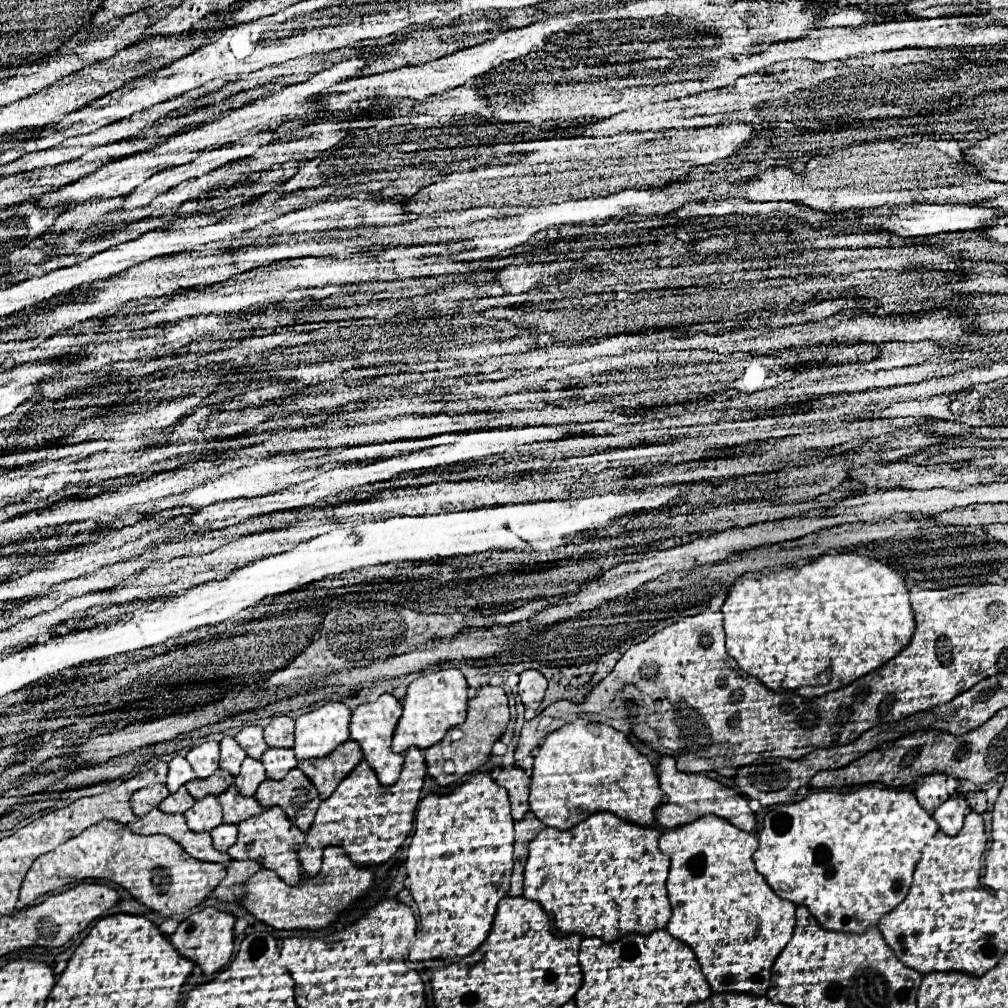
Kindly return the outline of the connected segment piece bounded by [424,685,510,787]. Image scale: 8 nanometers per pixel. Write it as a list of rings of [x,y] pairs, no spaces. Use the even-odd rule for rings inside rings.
[[[492,685],[480,687],[476,697],[468,699],[468,717],[460,725],[460,731],[464,735],[456,741],[446,735],[440,743],[424,749],[428,775],[432,775],[438,781],[438,785],[446,787],[446,785],[456,783],[466,773],[476,771],[480,765],[486,763],[486,759],[492,751],[492,743],[506,731],[508,719],[510,719],[510,711],[508,711],[508,699],[506,699],[504,689],[502,687],[492,687]]]

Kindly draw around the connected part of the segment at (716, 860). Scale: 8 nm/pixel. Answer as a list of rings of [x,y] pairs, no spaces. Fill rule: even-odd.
[[[702,815],[690,823],[678,825],[676,829],[664,829],[660,837],[662,853],[670,855],[668,899],[672,905],[672,917],[666,931],[692,947],[714,993],[766,995],[772,963],[792,937],[796,905],[778,897],[770,885],[766,885],[766,879],[754,869],[752,853],[756,847],[756,833],[746,833],[716,815]]]

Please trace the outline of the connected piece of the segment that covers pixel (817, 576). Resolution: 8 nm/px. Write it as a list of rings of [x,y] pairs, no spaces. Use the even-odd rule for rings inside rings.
[[[856,553],[822,555],[822,557],[814,559],[814,561],[804,563],[802,567],[788,565],[788,567],[782,567],[780,571],[774,571],[774,573],[768,573],[768,575],[760,575],[758,579],[742,575],[732,585],[732,589],[730,589],[730,593],[728,593],[726,601],[724,601],[724,607],[722,607],[722,615],[724,615],[724,631],[726,631],[726,649],[728,649],[728,655],[738,661],[740,669],[744,673],[748,673],[748,675],[758,677],[772,691],[790,689],[790,691],[796,691],[798,695],[804,695],[804,697],[826,695],[828,691],[840,689],[840,687],[848,685],[850,681],[854,681],[854,679],[870,673],[872,669],[884,665],[886,659],[894,657],[910,641],[910,637],[914,633],[914,613],[910,609],[908,589],[904,585],[904,579],[888,563],[872,559],[872,557],[862,557],[862,555],[856,555]]]

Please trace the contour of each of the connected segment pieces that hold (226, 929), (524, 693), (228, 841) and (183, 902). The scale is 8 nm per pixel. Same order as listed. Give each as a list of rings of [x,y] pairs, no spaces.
[[[204,907],[190,917],[186,917],[176,933],[170,935],[172,945],[188,959],[198,963],[204,971],[204,975],[212,975],[220,971],[232,957],[234,951],[234,921],[236,917],[226,911],[218,911],[216,907]]]
[[[526,669],[520,673],[518,695],[526,707],[538,709],[538,703],[542,701],[544,691],[546,691],[546,677],[538,669]]]
[[[222,823],[222,825],[214,827],[214,829],[210,831],[212,841],[214,841],[214,849],[226,851],[226,849],[234,843],[236,833],[238,833],[238,829],[236,829],[236,825],[232,825],[232,823]]]
[[[102,821],[90,825],[54,851],[40,855],[26,873],[20,887],[22,905],[30,905],[40,895],[82,879],[106,879],[124,887],[136,901],[162,917],[176,917],[198,903],[222,881],[226,867],[222,863],[206,863],[192,859],[176,841],[166,835],[136,835],[118,821]]]

